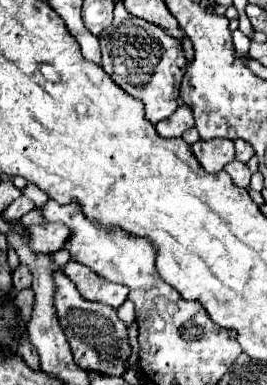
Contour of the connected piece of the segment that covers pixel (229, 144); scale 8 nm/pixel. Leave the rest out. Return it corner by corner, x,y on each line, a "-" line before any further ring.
215,138
215,140
205,140
205,142
199,140
191,148
199,164
207,172
221,172
225,164
229,164
235,158
235,144
229,138

